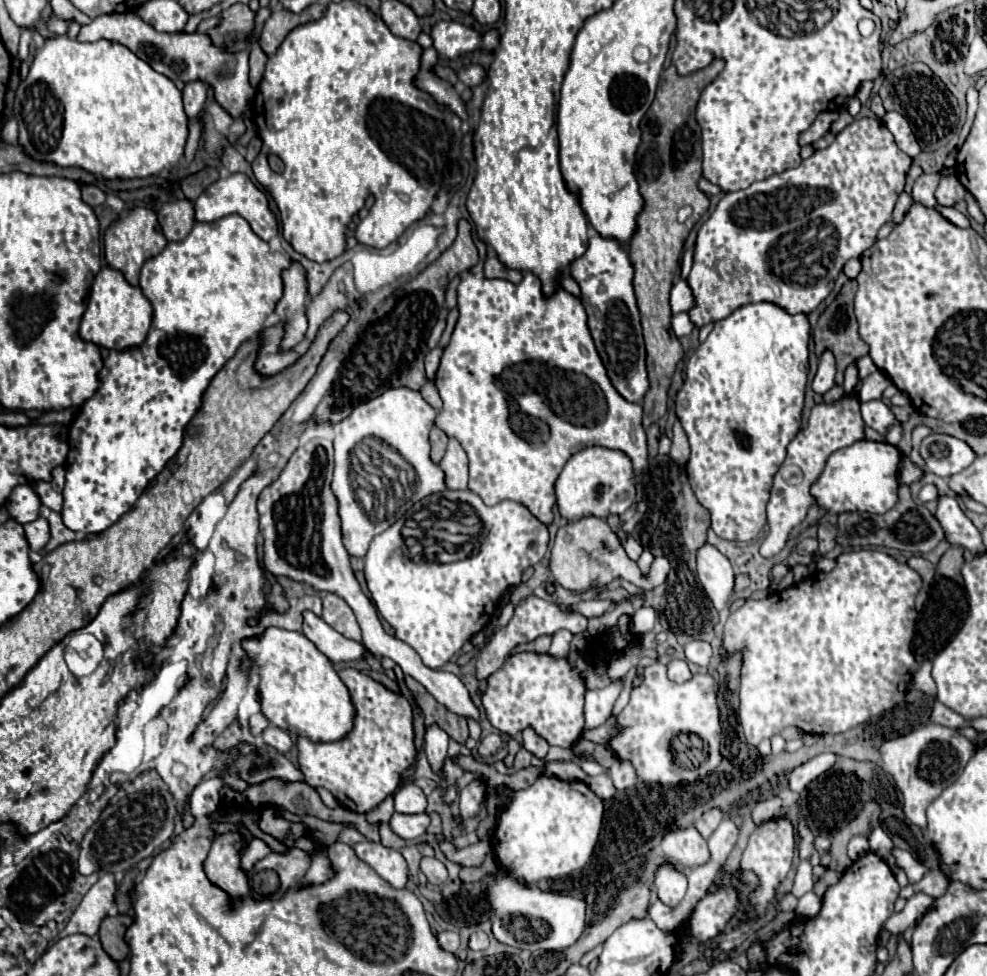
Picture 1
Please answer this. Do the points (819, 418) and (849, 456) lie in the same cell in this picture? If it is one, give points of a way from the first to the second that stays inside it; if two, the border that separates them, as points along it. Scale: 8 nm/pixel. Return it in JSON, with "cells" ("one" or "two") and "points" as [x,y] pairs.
{"cells":"two","points":[[818,480],[820,473],[824,470],[828,457],[834,451],[848,447],[848,445],[853,445],[856,441],[861,441],[864,438]]}

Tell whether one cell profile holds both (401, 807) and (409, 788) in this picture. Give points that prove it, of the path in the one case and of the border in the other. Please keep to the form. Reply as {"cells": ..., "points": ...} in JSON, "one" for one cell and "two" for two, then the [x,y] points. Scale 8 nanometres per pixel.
{"cells":"one","points":[[404,798]]}

